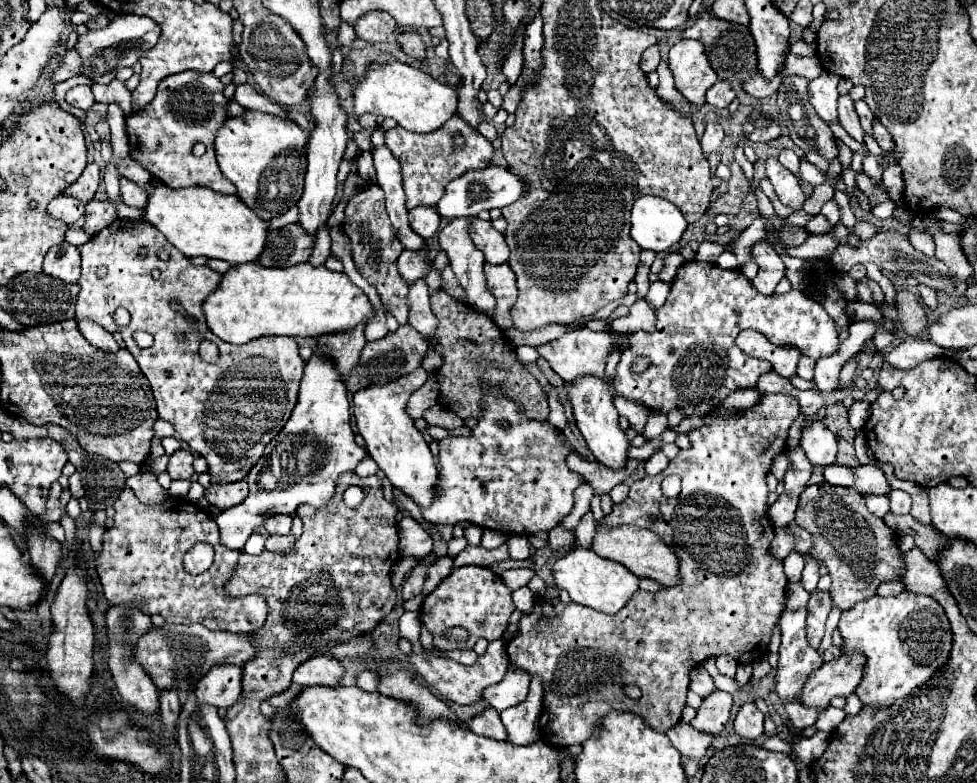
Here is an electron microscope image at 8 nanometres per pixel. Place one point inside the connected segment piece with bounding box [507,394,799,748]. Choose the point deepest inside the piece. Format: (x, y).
(731, 591)

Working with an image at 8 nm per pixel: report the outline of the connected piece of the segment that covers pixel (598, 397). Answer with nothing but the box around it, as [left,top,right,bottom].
[567,376,629,468]

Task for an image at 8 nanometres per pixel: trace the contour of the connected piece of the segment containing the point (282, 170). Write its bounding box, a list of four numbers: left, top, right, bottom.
[215,110,307,220]

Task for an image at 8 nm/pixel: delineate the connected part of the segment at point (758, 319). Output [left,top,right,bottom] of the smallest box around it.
[613,260,841,418]

